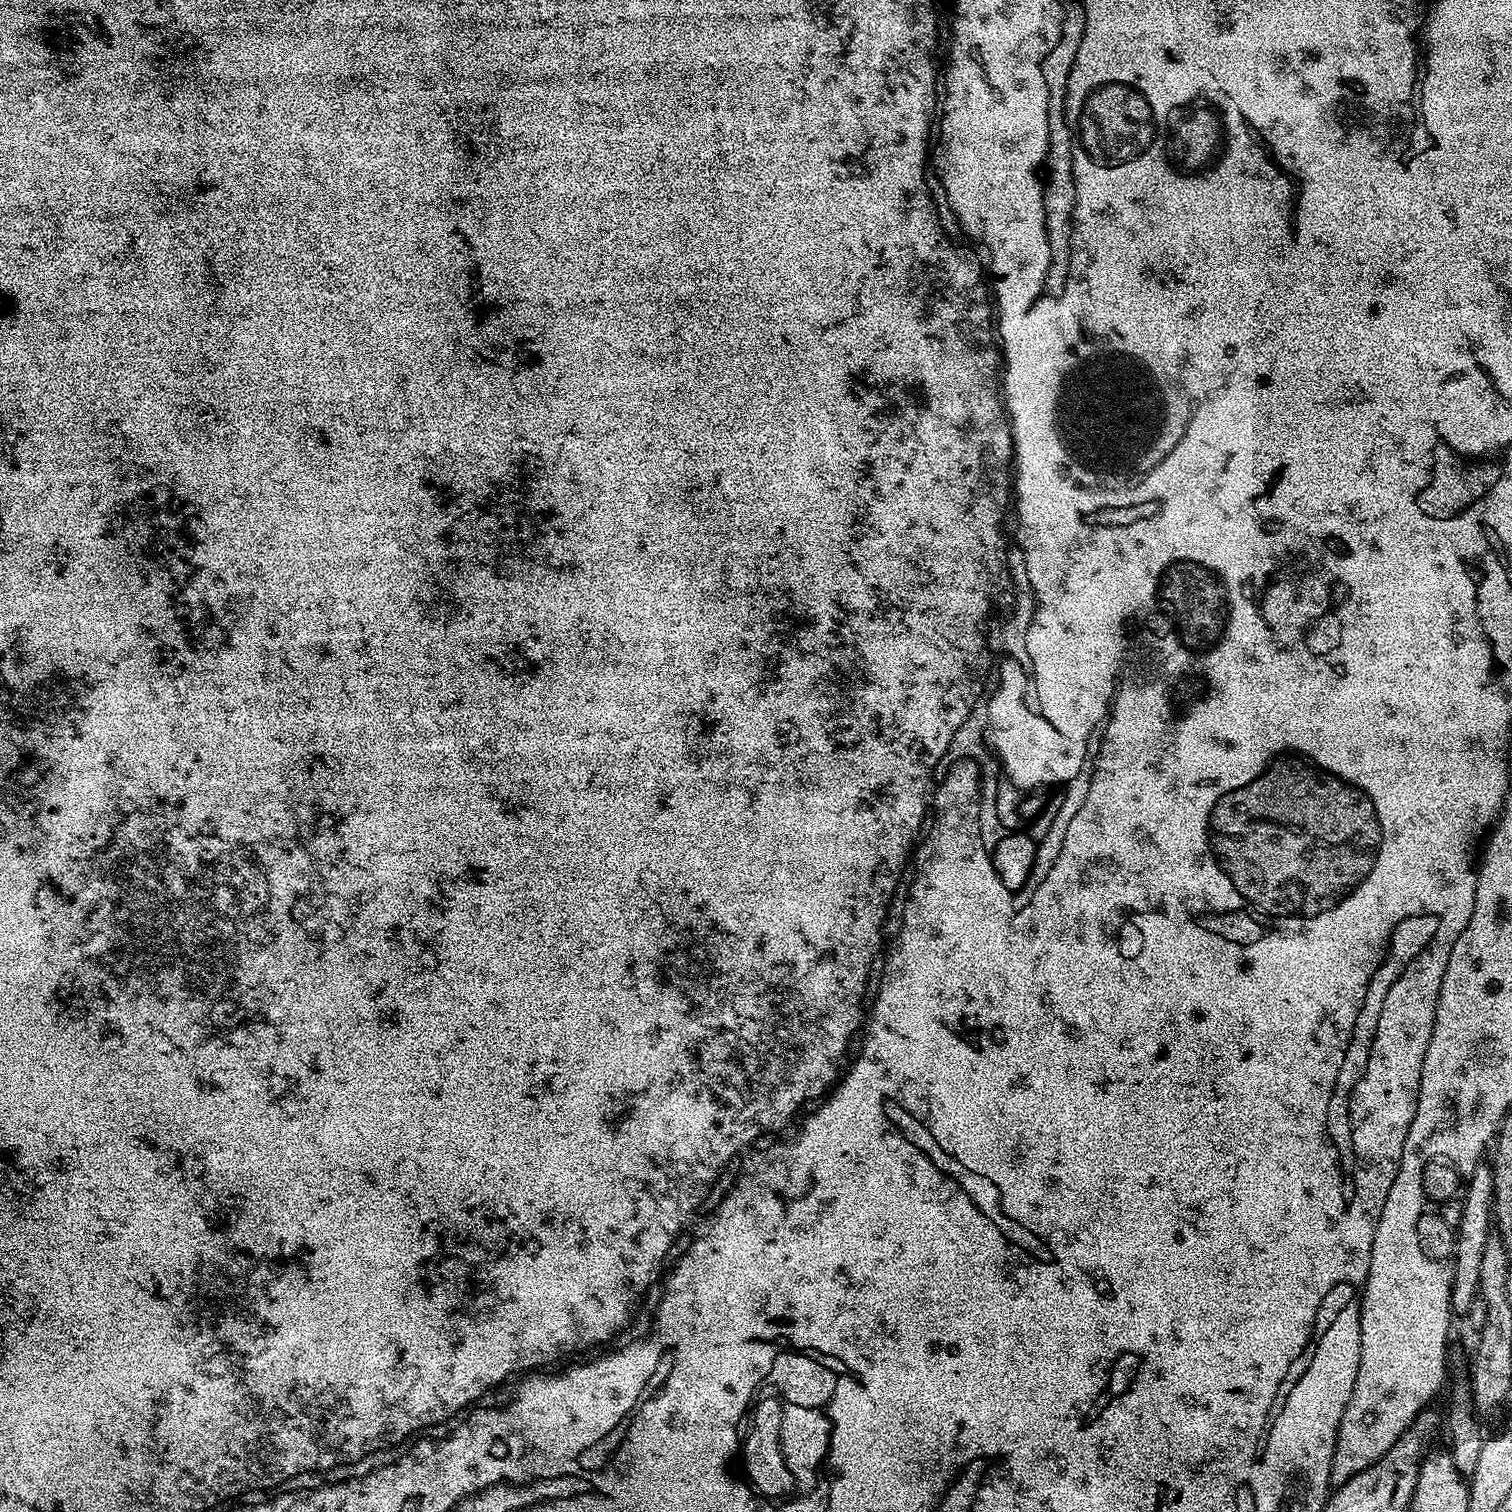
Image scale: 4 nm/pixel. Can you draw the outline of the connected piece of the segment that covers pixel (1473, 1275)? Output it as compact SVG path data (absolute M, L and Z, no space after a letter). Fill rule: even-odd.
M1481 1162L1473 1170L1471 1176L1467 1177L1466 1187L1462 1192L1460 1222L1454 1228L1456 1251L1450 1264L1450 1307L1456 1314L1467 1313L1470 1302L1474 1302L1474 1298L1480 1291L1478 1273L1482 1263L1482 1253L1486 1247L1486 1238L1494 1228L1493 1190L1491 1167L1487 1163Z

